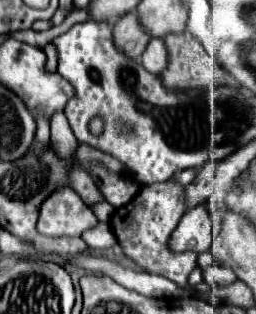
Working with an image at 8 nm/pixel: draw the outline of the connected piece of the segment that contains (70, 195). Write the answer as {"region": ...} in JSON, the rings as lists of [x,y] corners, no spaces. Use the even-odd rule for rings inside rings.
{"region":[[[59,187],[59,191],[55,195],[49,195],[39,209],[37,229],[43,235],[81,237],[85,229],[91,229],[95,225],[97,217],[71,187]]]}

